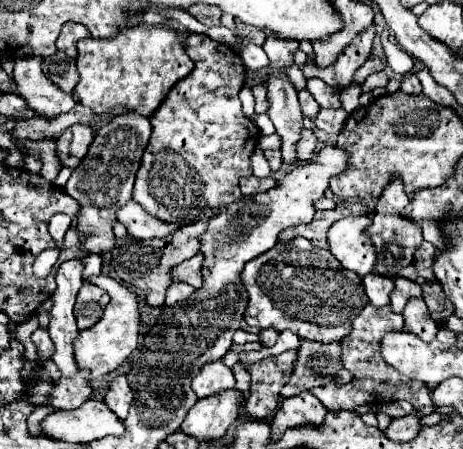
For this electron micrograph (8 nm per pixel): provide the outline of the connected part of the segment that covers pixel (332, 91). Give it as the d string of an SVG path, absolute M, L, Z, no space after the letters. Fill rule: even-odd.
M307 79L307 89L311 91L311 95L317 99L322 108L339 109L341 99L339 99L339 89L337 87L329 87L325 81L321 79Z

